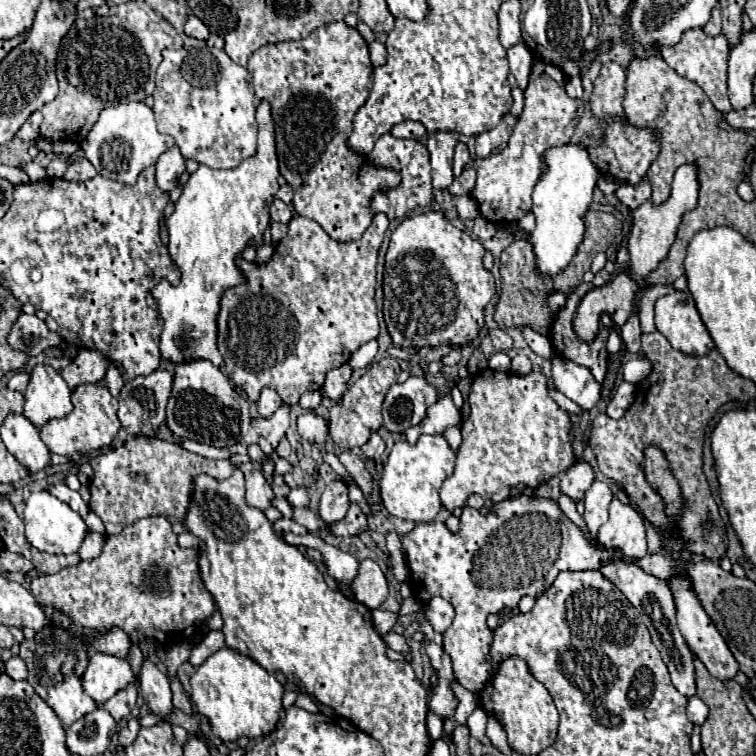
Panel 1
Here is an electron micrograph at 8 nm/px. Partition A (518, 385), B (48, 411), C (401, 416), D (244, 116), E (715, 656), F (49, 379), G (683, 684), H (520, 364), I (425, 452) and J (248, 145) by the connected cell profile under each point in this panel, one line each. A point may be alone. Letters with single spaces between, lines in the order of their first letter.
A
B F
C
D J
E
G
H
I

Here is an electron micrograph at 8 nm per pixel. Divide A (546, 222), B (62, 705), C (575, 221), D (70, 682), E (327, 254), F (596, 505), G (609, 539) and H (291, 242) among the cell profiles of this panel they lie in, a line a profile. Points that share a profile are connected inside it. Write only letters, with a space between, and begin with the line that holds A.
A C
B D
E H
F
G

